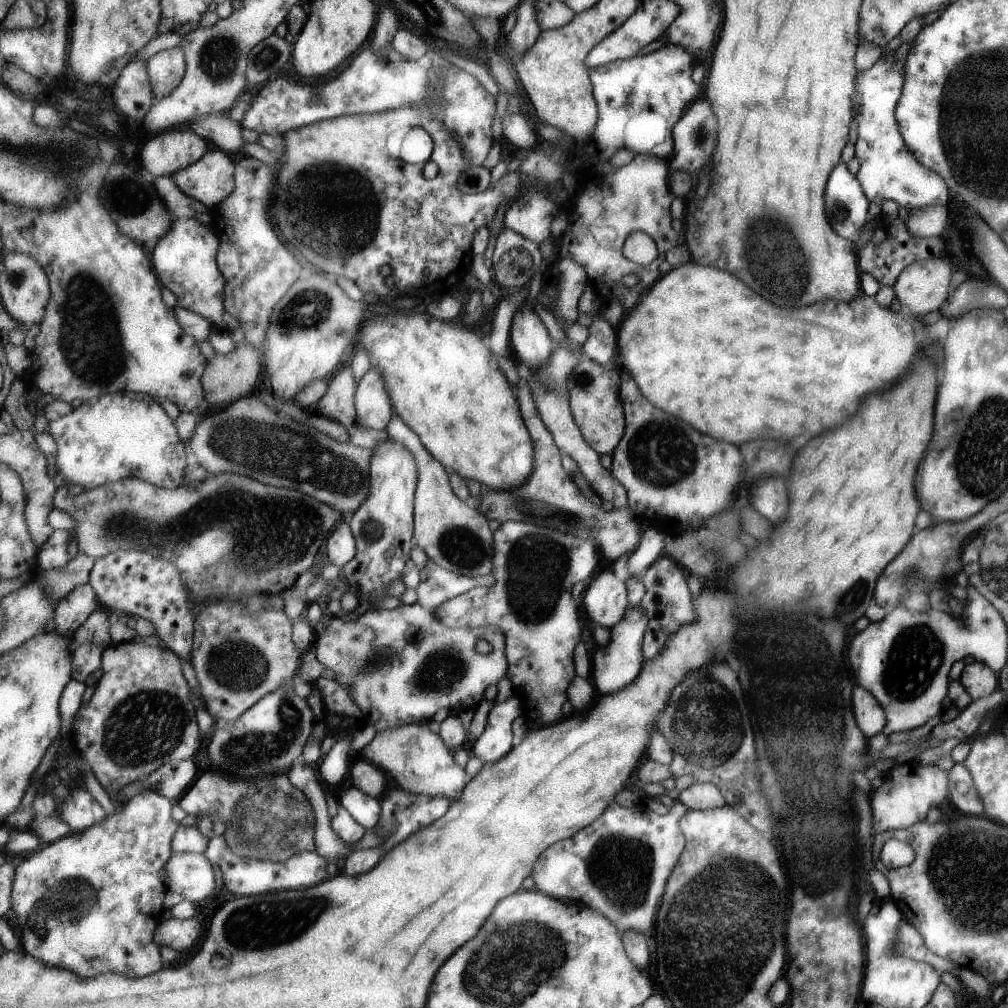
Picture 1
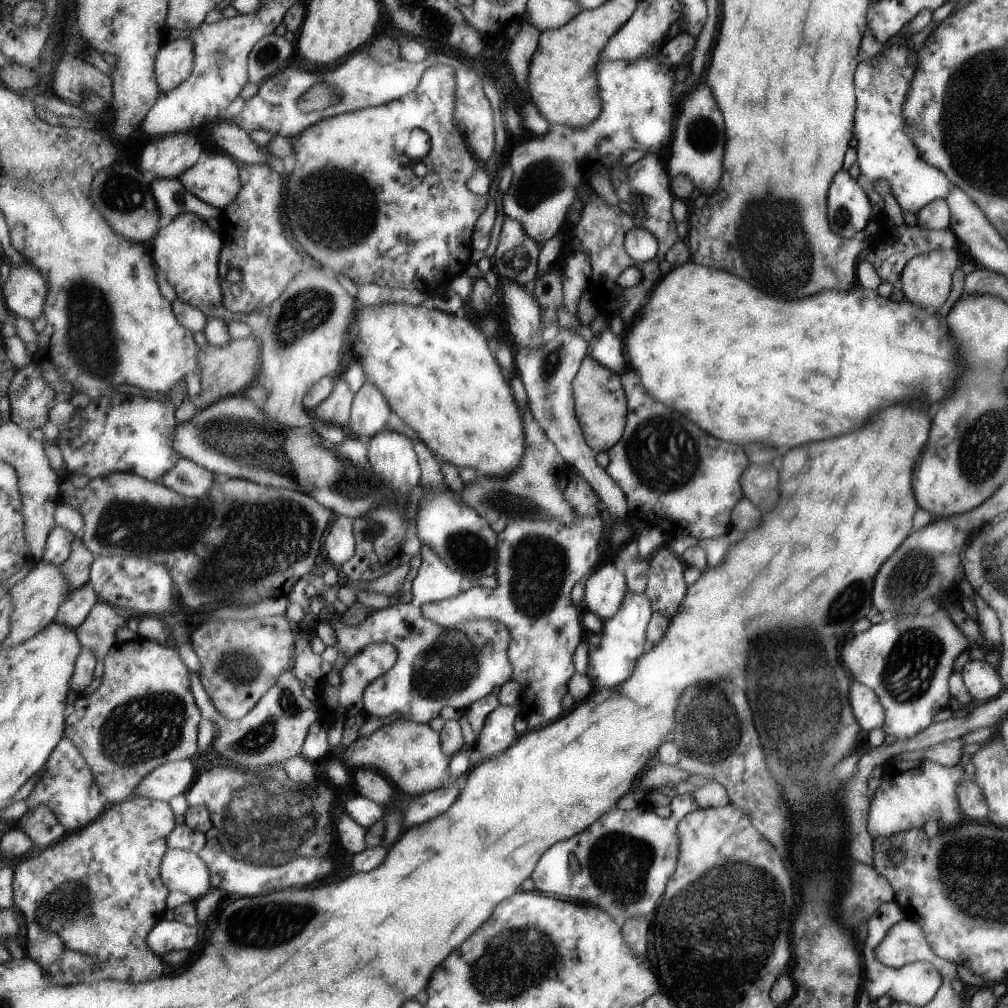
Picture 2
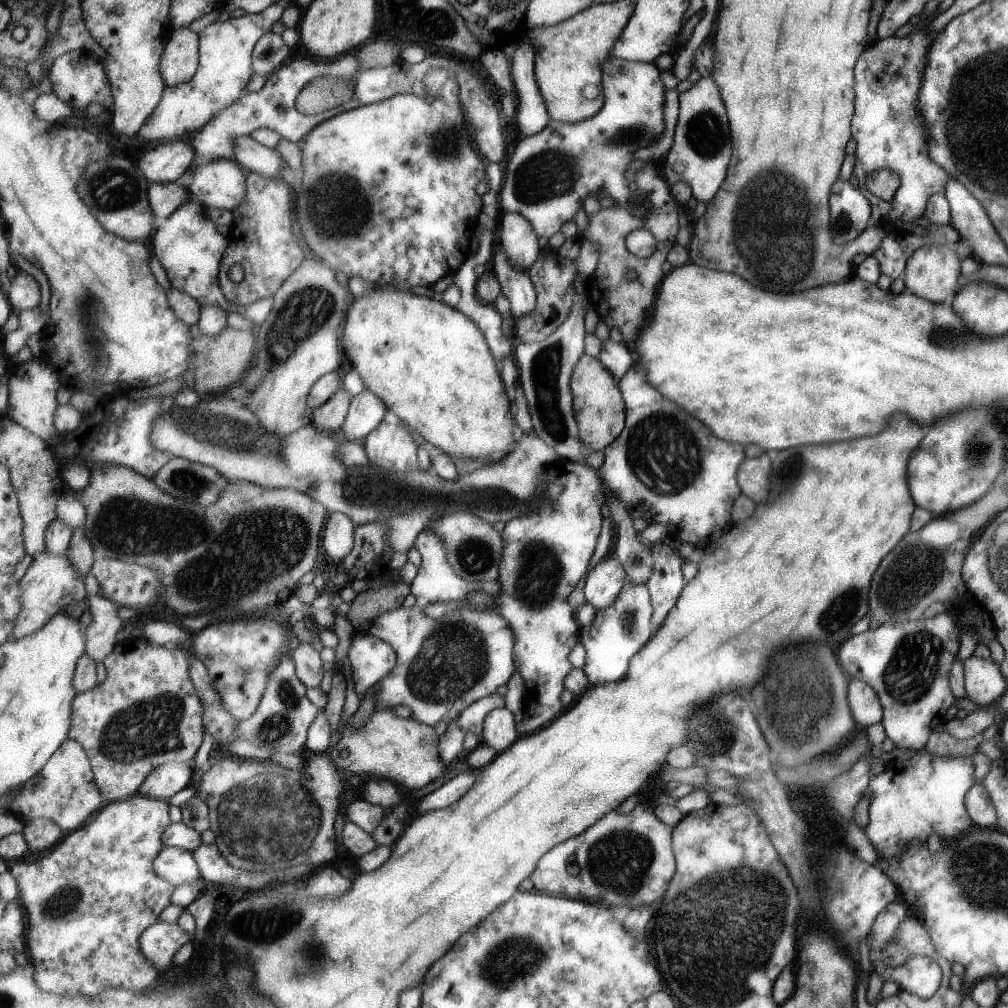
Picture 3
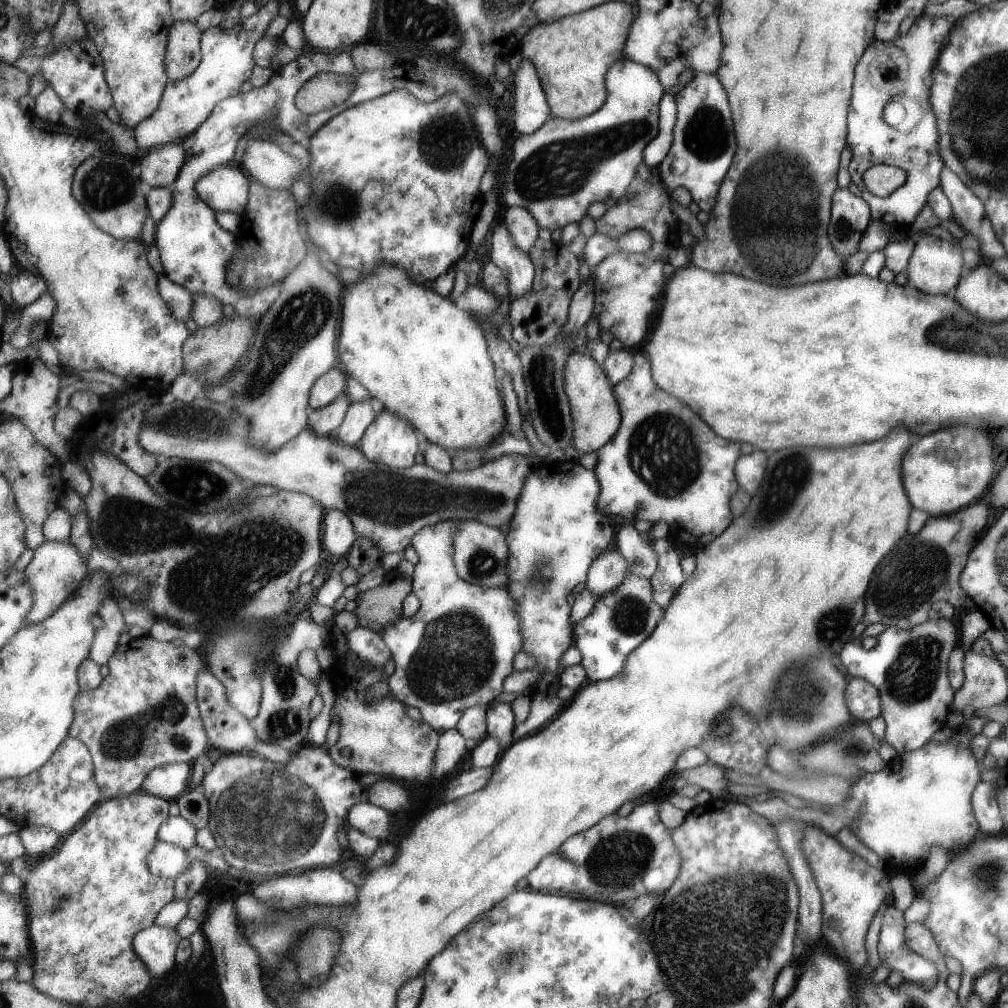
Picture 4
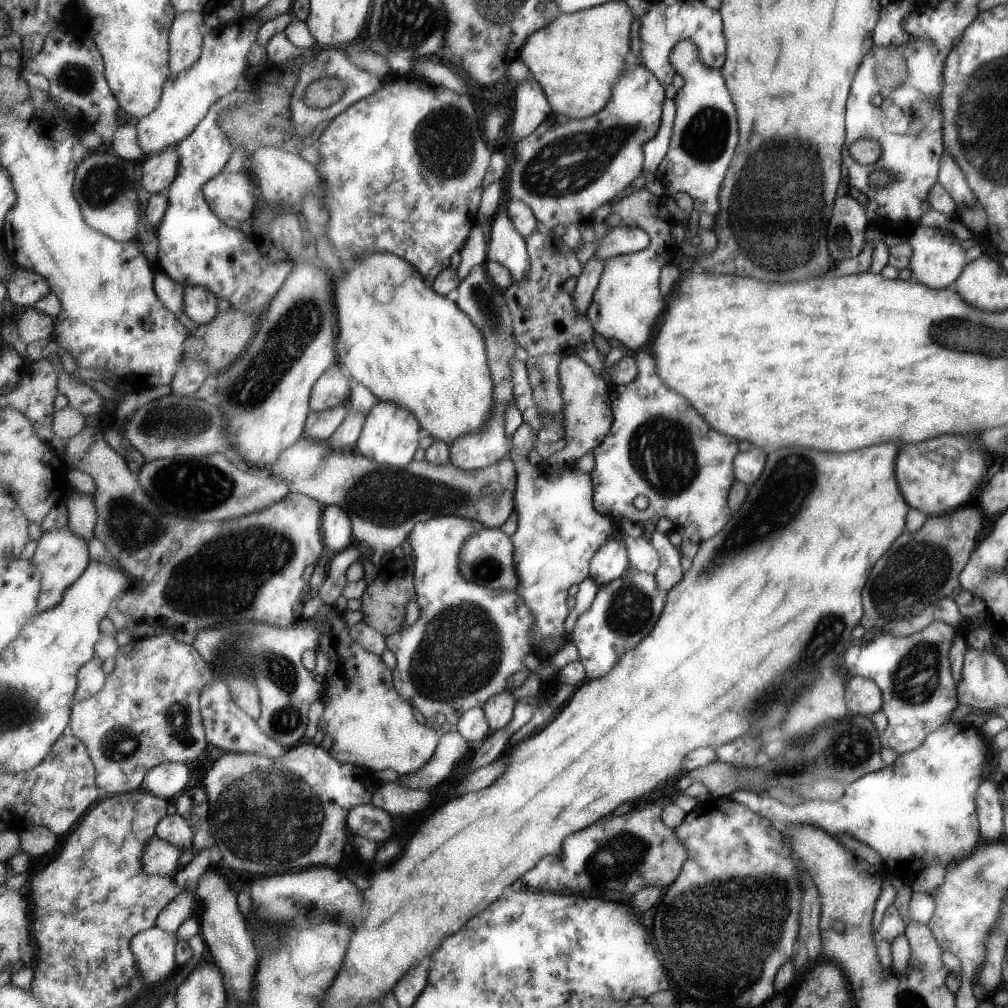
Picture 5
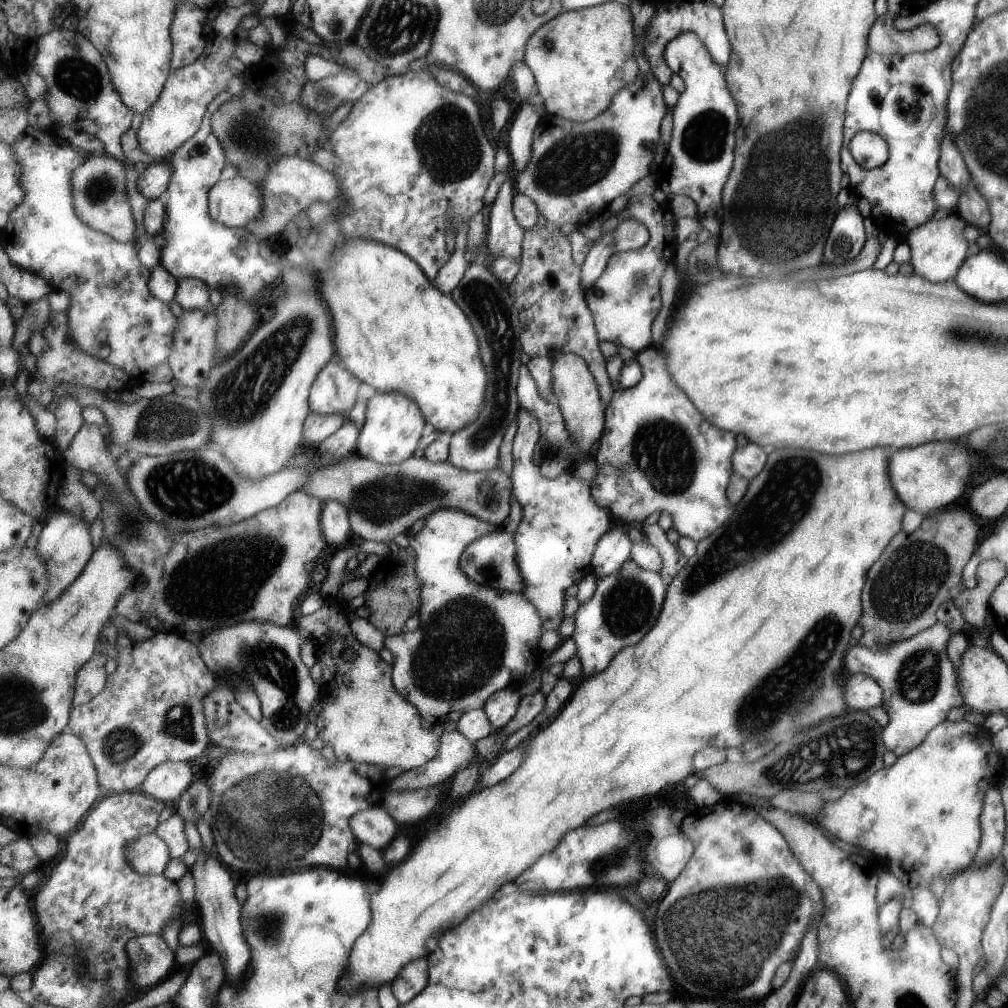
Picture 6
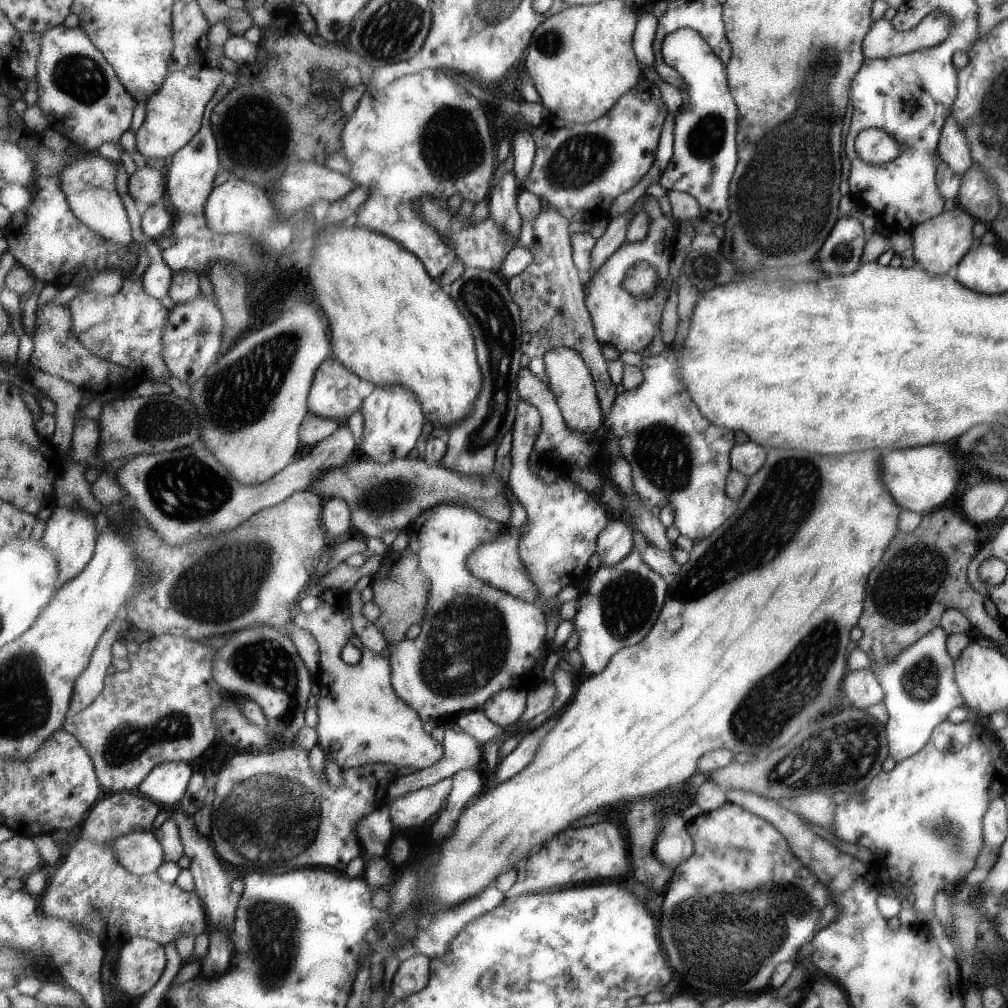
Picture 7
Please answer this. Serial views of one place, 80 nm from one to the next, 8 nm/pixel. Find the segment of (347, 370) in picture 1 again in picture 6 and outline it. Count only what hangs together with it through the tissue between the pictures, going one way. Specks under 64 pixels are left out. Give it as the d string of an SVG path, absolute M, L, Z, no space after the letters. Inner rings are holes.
M311 412L304 424L303 445L310 448L320 445L335 434L347 422L347 418L345 415L320 415Z

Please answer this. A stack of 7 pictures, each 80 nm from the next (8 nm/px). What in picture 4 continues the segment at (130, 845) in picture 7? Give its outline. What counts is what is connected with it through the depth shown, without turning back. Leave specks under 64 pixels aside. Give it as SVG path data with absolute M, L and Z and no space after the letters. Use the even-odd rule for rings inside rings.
M161 840L151 850L148 863L152 873L170 879L177 878L191 866L186 849Z

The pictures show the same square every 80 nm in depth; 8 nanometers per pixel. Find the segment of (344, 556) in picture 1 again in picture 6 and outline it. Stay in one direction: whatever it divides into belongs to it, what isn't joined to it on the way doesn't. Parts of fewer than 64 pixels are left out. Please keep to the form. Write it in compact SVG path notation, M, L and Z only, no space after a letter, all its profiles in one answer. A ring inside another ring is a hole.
M340 500L327 502L322 512L322 529L329 546L333 544L336 550L349 543L353 530L346 504Z

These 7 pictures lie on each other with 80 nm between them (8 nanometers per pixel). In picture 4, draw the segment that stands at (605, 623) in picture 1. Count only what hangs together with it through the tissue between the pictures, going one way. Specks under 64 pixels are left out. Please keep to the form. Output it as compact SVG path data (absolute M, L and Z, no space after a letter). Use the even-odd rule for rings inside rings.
M617 548L605 550L590 566L585 586L599 600L604 594L623 584L628 573L626 556Z

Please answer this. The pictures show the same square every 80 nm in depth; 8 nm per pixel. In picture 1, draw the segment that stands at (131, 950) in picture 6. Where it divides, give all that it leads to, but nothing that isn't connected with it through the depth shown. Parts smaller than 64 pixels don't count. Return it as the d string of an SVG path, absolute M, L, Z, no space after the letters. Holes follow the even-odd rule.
M173 917L161 922L158 930L155 931L154 939L160 947L171 947L179 952L185 952L199 942L201 934L203 934L201 922Z

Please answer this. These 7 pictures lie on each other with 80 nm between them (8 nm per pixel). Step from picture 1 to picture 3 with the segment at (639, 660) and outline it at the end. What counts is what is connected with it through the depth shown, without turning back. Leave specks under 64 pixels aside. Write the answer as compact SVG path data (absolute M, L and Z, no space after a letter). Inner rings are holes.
M629 580L621 594L610 607L596 610L592 623L580 628L580 641L585 645L587 656L584 666L590 684L614 683L627 676L630 660L651 640L654 604L650 588Z

